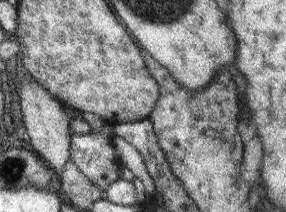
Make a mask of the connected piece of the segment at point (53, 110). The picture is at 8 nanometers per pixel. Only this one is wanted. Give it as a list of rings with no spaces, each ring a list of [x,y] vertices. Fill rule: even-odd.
[[[26,74],[18,84],[22,123],[26,128],[32,153],[42,160],[56,175],[61,175],[69,159],[70,131],[69,117],[62,111],[62,105],[36,80]]]

